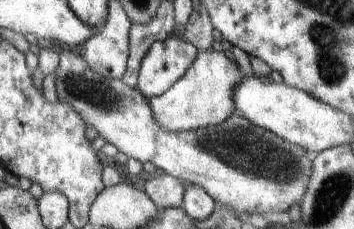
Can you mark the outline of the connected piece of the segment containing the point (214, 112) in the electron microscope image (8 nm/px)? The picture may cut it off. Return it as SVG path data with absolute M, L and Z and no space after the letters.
M218 51L198 52L192 66L164 94L149 98L154 120L170 132L216 126L236 113L234 88L244 76L236 62Z

